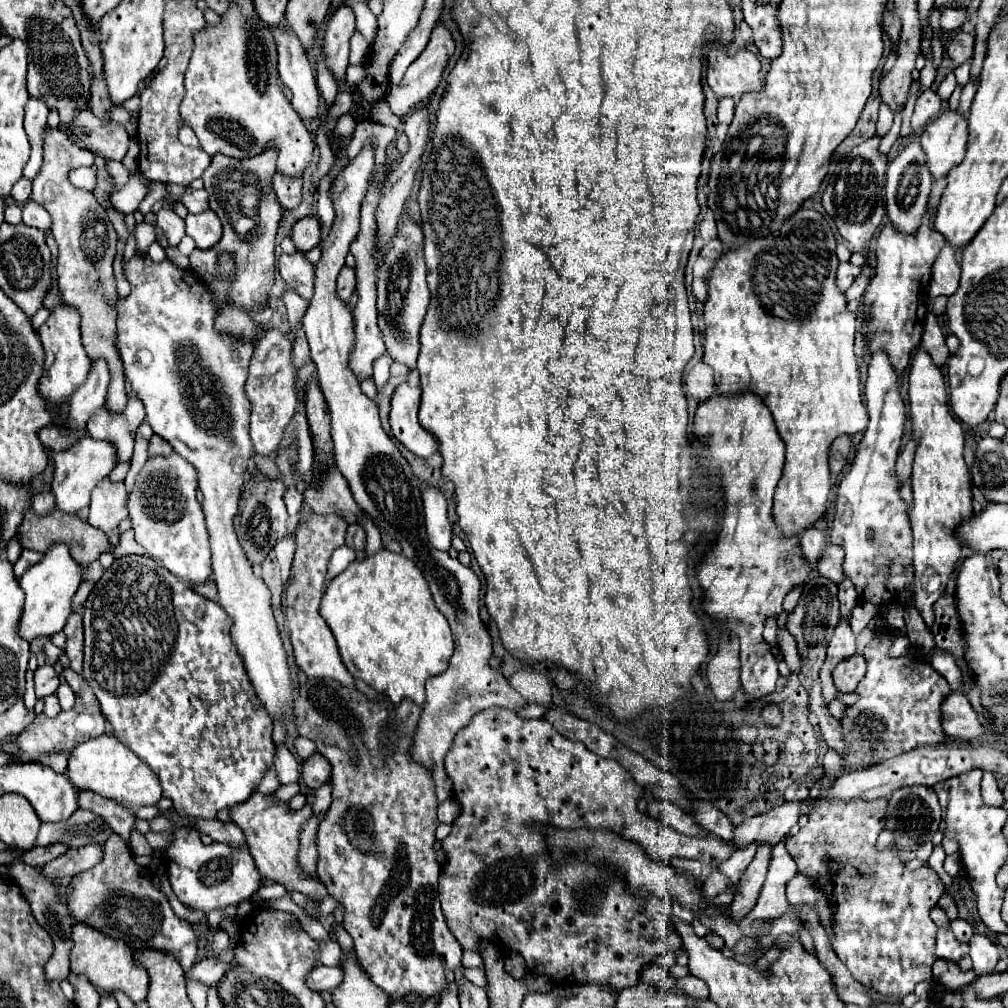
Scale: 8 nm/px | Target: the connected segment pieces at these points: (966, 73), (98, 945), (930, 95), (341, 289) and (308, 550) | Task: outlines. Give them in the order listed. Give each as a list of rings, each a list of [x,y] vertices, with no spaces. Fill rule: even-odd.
[[[971,59],[957,67],[954,71],[957,84],[962,88],[969,82],[971,69]]]
[[[76,922],[72,930],[72,952],[70,952],[70,970],[76,974],[84,974],[100,992],[114,992],[124,990],[134,1002],[146,1000],[148,994],[148,972],[146,968],[134,964],[134,950],[126,946],[126,942],[120,942],[102,930],[92,928],[86,922]]]
[[[926,90],[918,100],[916,100],[916,108],[914,108],[914,116],[912,116],[912,128],[914,130],[922,130],[928,126],[928,122],[932,122],[942,110],[942,100],[934,90]]]
[[[342,268],[340,274],[338,274],[338,298],[348,304],[352,292],[356,290],[356,274],[352,268]]]
[[[302,508],[300,522],[296,528],[296,556],[284,592],[286,598],[284,612],[286,612],[286,622],[290,626],[290,642],[294,648],[294,660],[298,668],[308,678],[330,678],[346,688],[354,688],[354,678],[340,662],[336,640],[332,638],[328,624],[320,616],[320,600],[322,600],[322,586],[328,568],[328,558],[338,546],[344,544],[346,528],[348,524],[340,516],[320,516],[310,512],[308,508]]]

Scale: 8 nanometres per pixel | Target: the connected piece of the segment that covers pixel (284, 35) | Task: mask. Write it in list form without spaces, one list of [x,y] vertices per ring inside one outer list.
[[[284,20],[280,26],[270,26],[274,38],[276,38],[276,46],[278,46],[278,72],[280,72],[280,80],[284,86],[288,86],[294,94],[292,98],[292,108],[296,110],[296,114],[304,120],[304,122],[312,122],[320,118],[320,92],[316,88],[316,76],[312,70],[312,64],[308,60],[308,56],[300,50],[300,42],[296,42],[296,38],[292,38],[292,30],[288,30],[288,26],[284,26]]]

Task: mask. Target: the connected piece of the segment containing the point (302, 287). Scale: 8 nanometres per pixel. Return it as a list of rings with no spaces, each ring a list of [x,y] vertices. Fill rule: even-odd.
[[[302,252],[296,254],[280,254],[278,258],[278,272],[282,280],[298,292],[302,298],[312,298],[312,286],[314,286],[314,266],[304,260]]]

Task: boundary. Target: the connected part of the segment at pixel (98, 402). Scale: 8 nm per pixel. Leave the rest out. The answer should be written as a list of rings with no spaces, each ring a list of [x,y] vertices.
[[[104,358],[94,360],[88,372],[88,378],[72,394],[70,412],[68,412],[68,418],[64,420],[64,426],[86,428],[86,422],[92,416],[92,412],[100,408],[106,400],[108,382],[110,382],[110,370],[108,370],[106,360]]]

